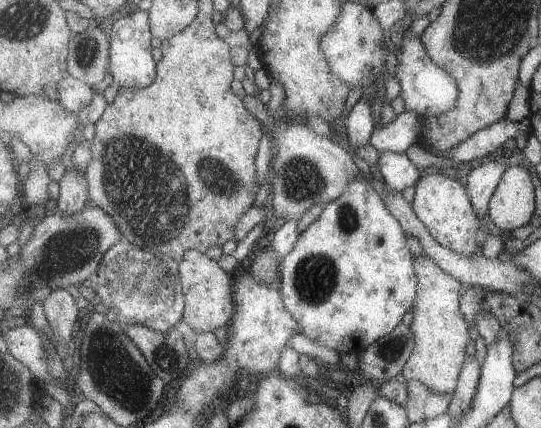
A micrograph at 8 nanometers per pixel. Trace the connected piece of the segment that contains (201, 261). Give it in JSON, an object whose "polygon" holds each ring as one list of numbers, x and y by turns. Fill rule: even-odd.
{"polygon":[[190,250,185,255,179,262,179,271,186,297,183,321,196,332,212,332,214,329,228,326,234,317,234,311,237,310,231,273,224,271,217,261,198,250]]}

